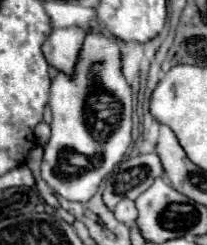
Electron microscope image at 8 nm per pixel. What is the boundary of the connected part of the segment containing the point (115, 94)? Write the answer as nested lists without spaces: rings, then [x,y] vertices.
[[[88,34],[82,46],[80,62],[72,76],[58,74],[52,80],[50,88],[50,108],[52,108],[52,134],[44,146],[44,158],[40,166],[42,180],[54,190],[54,194],[74,200],[74,202],[88,202],[106,174],[114,170],[114,166],[122,160],[124,152],[128,150],[132,136],[132,92],[128,82],[120,70],[120,44],[104,34]]]

